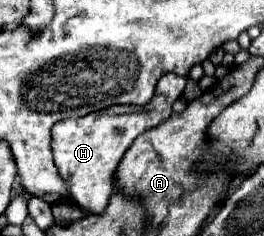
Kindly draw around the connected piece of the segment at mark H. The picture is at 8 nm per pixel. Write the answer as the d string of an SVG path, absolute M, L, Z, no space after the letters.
M164 74L164 78L160 78L158 86L156 86L154 98L146 104L146 106L137 105L114 105L103 109L102 111L90 113L79 118L65 118L56 122L52 126L52 154L54 154L54 164L60 172L60 176L66 180L68 184L68 198L74 200L78 204L78 208L90 212L90 214L100 214L104 212L108 198L114 192L114 178L112 172L116 170L118 162L122 160L122 156L126 154L126 150L132 146L132 142L150 128L156 128L158 124L162 124L164 120L170 118L172 114L172 104L176 98L182 96L186 86L186 78L178 76L178 74Z

